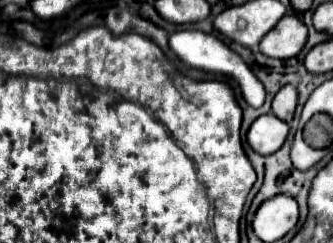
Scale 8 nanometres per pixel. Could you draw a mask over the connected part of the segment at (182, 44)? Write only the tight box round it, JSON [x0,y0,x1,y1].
[169,31,265,107]

